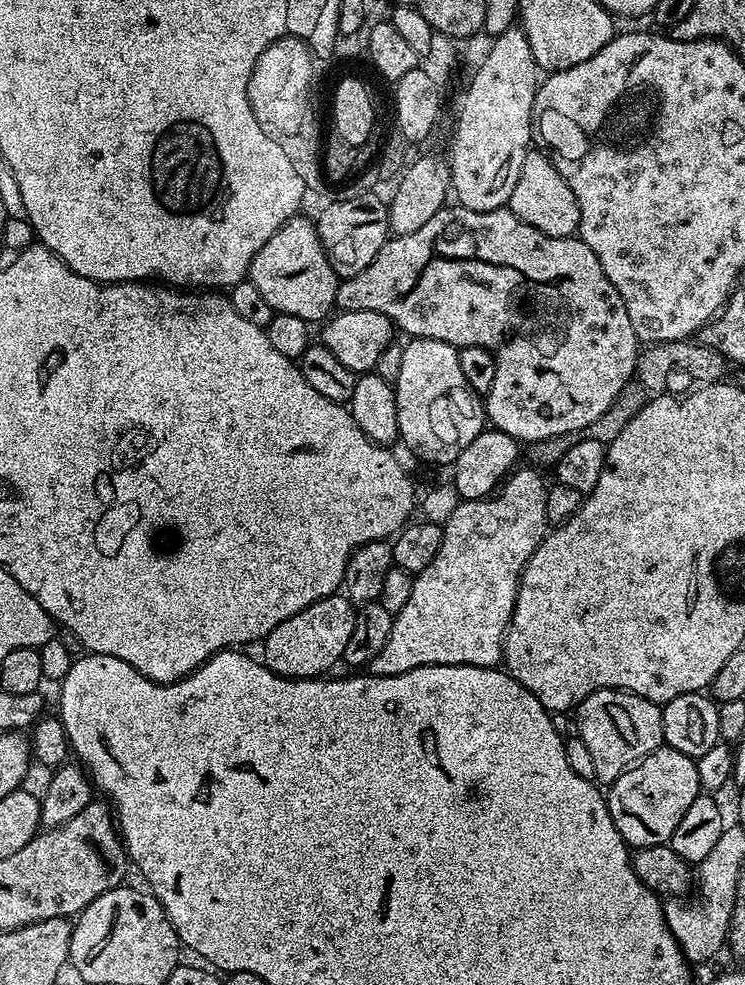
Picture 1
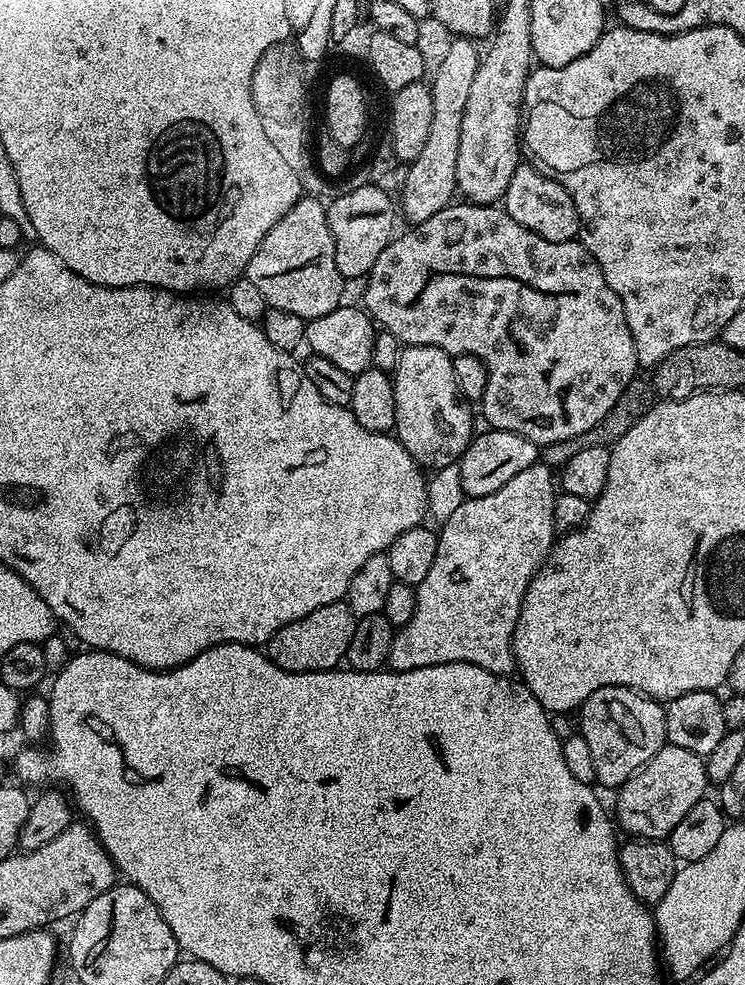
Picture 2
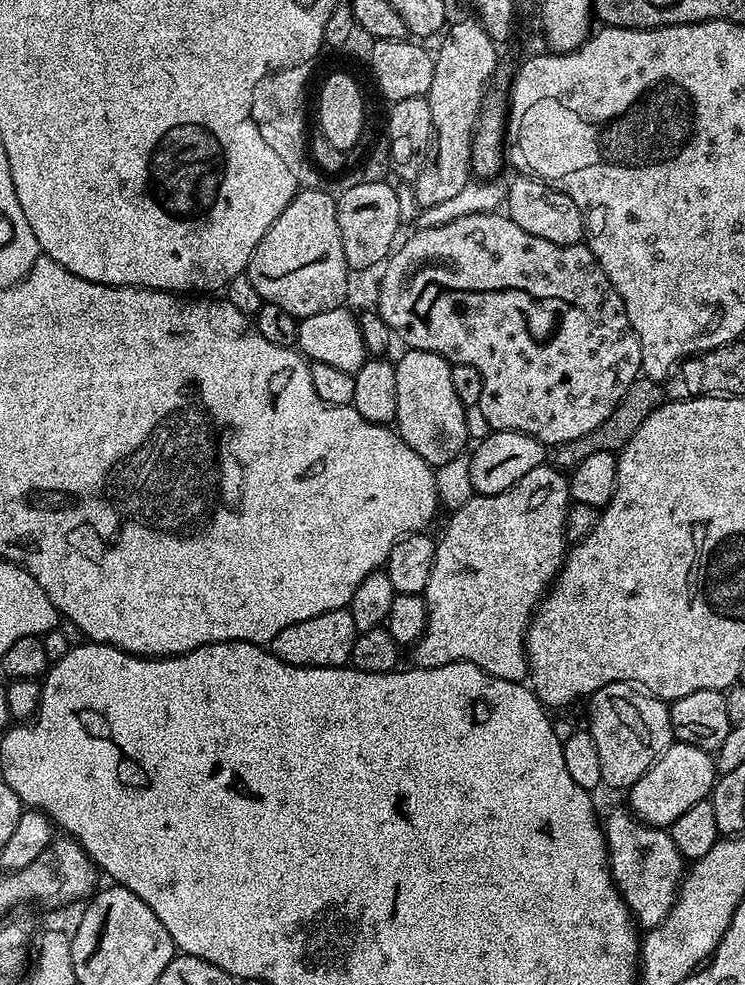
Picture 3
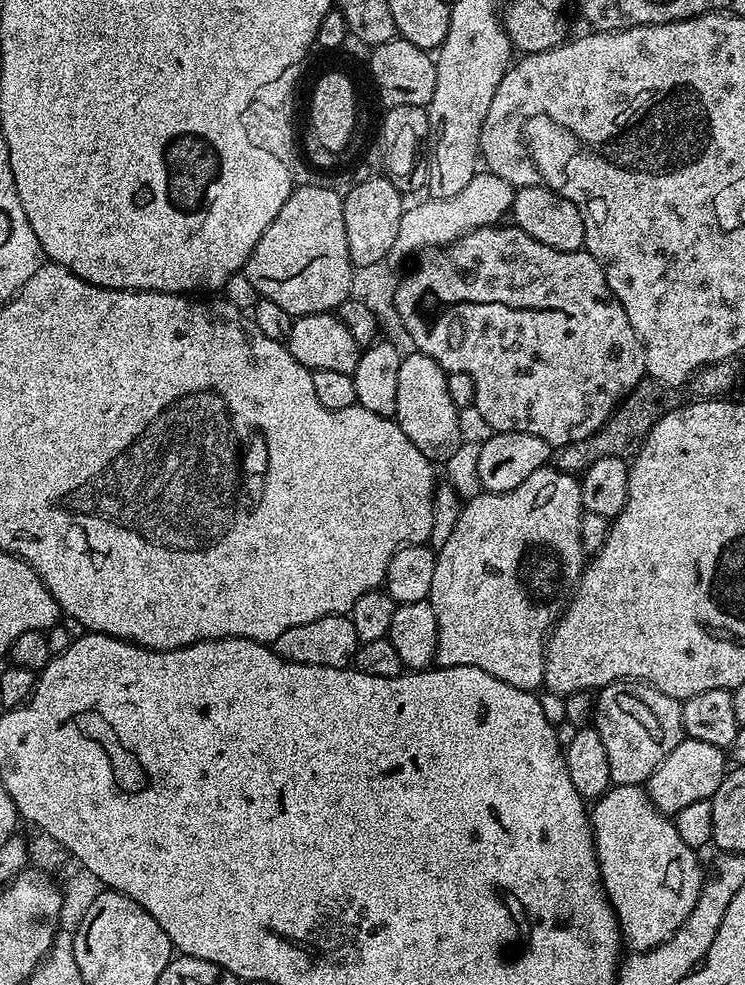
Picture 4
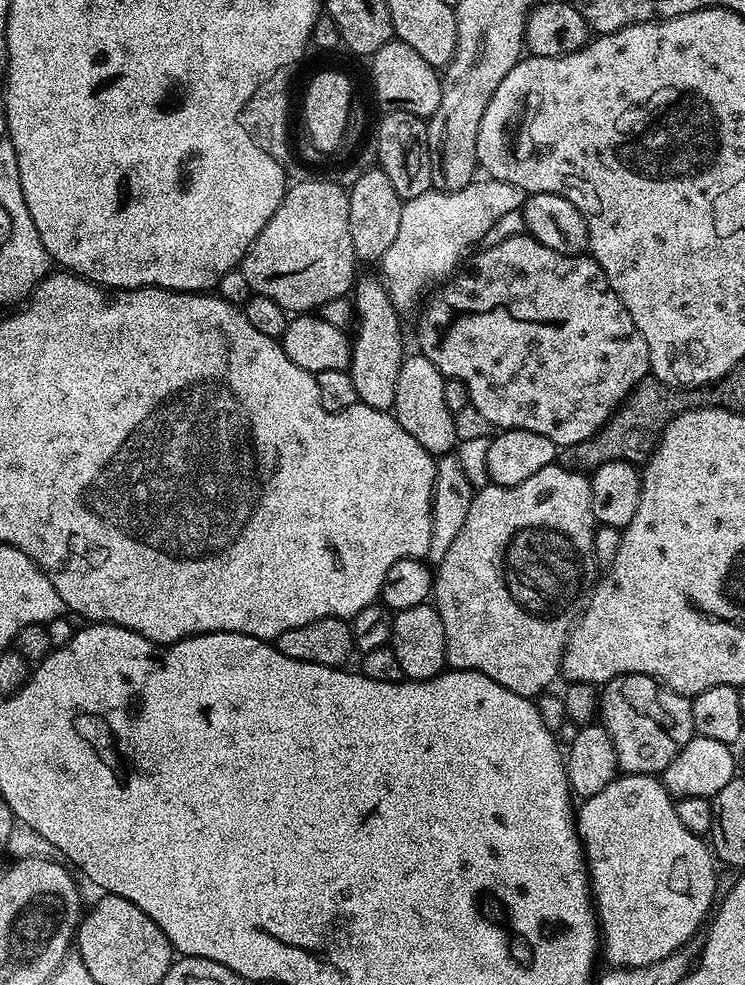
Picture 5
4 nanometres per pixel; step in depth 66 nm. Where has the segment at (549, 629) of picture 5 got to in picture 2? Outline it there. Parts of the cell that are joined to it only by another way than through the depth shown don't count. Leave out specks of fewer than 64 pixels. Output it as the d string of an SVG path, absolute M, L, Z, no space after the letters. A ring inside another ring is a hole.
M537 462L537 464L530 465L529 468L522 469L521 472L514 473L513 476L511 473L505 479L502 490L498 490L494 494L464 499L458 510L439 525L438 554L434 554L434 566L430 566L426 578L422 578L422 582L415 585L414 618L410 618L410 622L406 622L404 627L392 637L392 649L388 655L387 663L387 667L391 671L405 672L406 670L418 670L426 666L438 666L450 662L466 662L474 666L482 666L482 670L490 670L499 676L506 676L516 668L516 655L512 653L512 635L516 629L518 614L522 610L524 595L530 586L532 577L536 575L540 565L548 559L548 554L552 551L553 543L558 536L558 531L556 532L556 492L558 493L558 484L554 479L553 469L543 462Z

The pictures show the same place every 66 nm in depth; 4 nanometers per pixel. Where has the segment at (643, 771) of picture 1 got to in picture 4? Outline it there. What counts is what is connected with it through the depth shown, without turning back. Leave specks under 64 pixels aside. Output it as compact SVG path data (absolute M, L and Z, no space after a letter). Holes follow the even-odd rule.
M687 738L680 740L678 746L674 746L674 750L666 754L666 758L662 758L658 770L654 770L654 774L650 774L646 782L646 791L652 804L659 812L675 814L694 802L711 800L726 771L724 756L726 760L725 749L710 746L710 742L698 742Z

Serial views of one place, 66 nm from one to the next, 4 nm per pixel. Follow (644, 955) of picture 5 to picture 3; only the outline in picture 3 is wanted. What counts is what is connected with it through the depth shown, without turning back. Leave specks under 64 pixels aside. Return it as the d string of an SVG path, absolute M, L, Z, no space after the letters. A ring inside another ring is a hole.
M621 808L614 809L608 821L605 819L602 824L604 843L608 846L608 869L612 872L612 881L624 905L632 913L633 921L641 929L647 930L664 921L672 909L684 878L686 861L665 829L642 824L631 811Z

